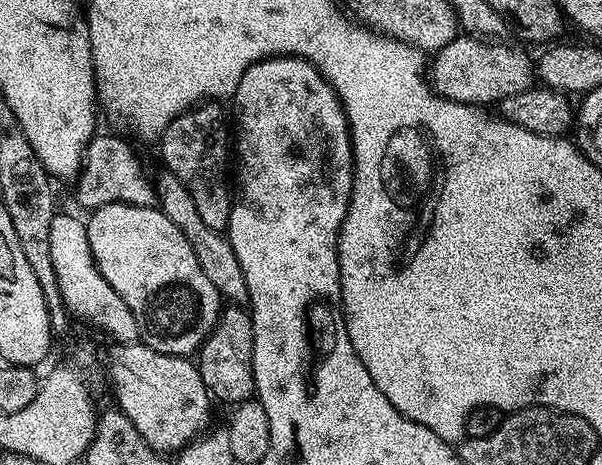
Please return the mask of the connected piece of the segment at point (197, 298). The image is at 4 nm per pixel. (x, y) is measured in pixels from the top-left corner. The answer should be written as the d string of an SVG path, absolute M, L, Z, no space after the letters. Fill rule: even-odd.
M109 204L89 216L85 225L95 266L132 310L141 343L160 354L193 357L216 326L224 301L200 270L188 238L157 206Z

